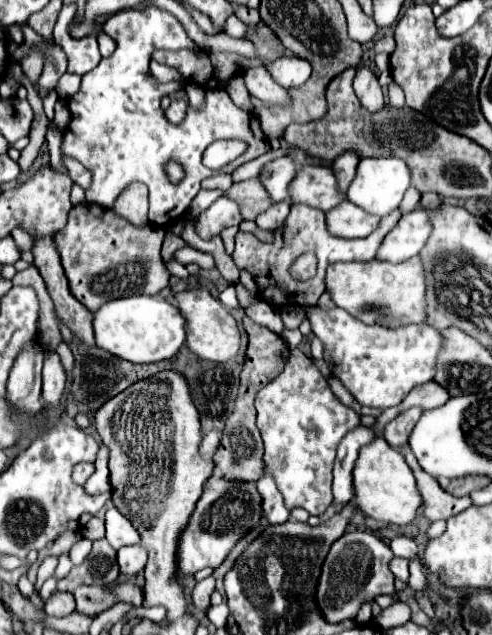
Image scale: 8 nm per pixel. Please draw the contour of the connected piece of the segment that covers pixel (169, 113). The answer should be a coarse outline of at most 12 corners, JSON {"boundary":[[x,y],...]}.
{"boundary":[[184,98],[172,100],[166,110],[170,122],[180,122],[186,114],[188,102]]}

